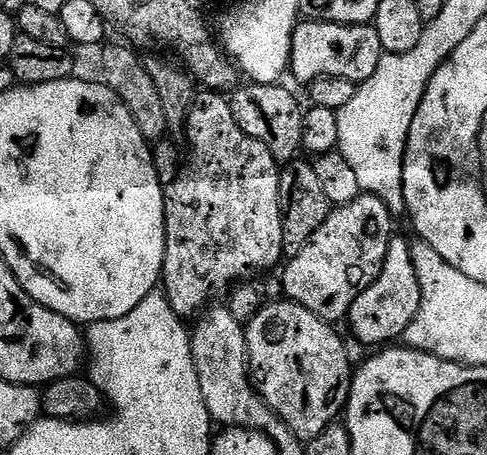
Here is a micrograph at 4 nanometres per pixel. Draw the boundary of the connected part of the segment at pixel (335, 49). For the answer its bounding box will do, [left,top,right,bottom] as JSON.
[289,20,383,86]

